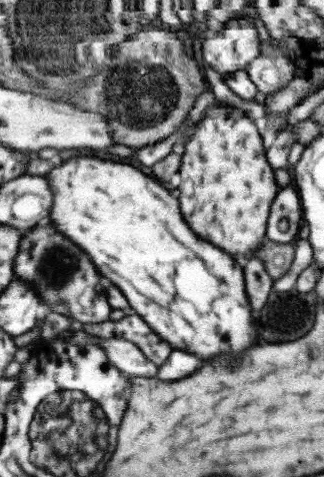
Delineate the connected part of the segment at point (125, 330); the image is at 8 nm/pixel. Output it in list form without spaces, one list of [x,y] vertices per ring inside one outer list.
[[[131,311],[128,317],[119,322],[109,321],[101,325],[85,325],[85,332],[88,335],[97,335],[106,339],[117,337],[117,339],[131,341],[138,345],[143,354],[159,368],[168,363],[173,351],[170,343],[163,341],[161,336],[157,335],[135,311]]]

